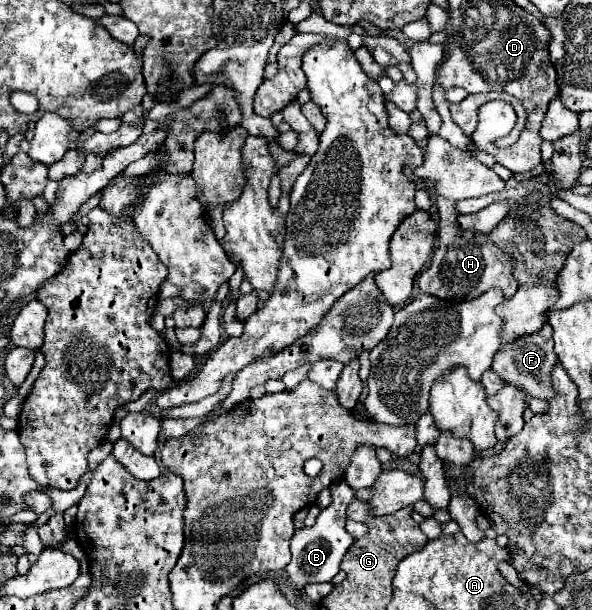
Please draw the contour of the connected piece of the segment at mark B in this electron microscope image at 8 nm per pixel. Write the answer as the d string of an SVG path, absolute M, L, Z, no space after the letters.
M345 479L335 481L329 489L333 495L333 503L321 511L321 515L317 517L317 523L313 527L295 531L295 535L291 539L293 557L291 557L291 563L285 567L285 573L287 573L287 585L293 591L303 591L307 583L331 581L339 573L339 565L341 565L347 549L353 545L353 537L345 529L345 521L347 521L345 511L355 493L351 487L347 487Z

